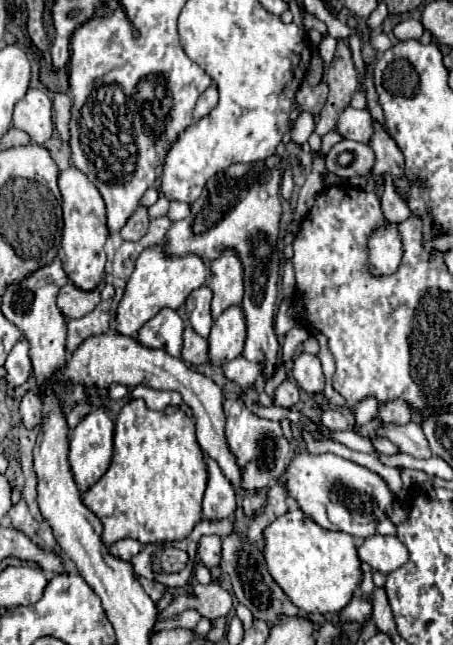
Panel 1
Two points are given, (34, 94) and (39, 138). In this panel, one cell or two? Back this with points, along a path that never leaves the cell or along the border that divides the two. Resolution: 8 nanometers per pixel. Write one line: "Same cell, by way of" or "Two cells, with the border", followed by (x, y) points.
Same cell, by way of (37, 129)

